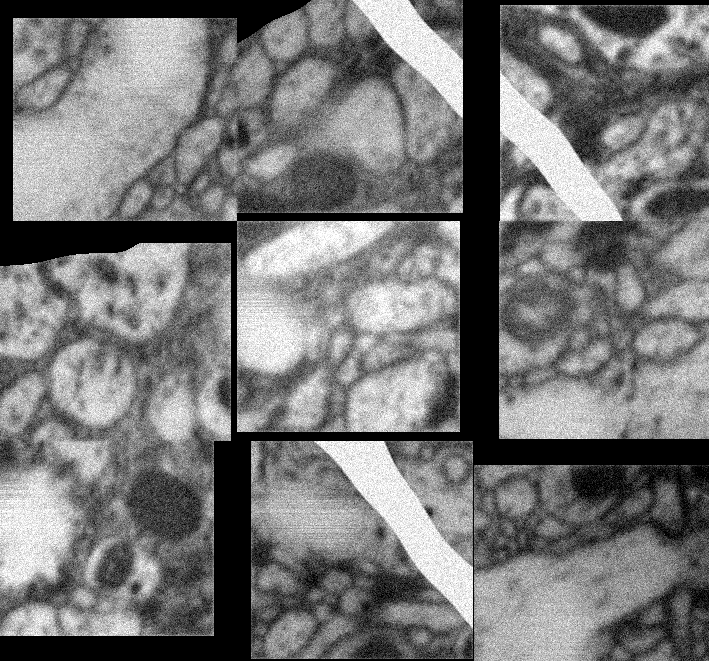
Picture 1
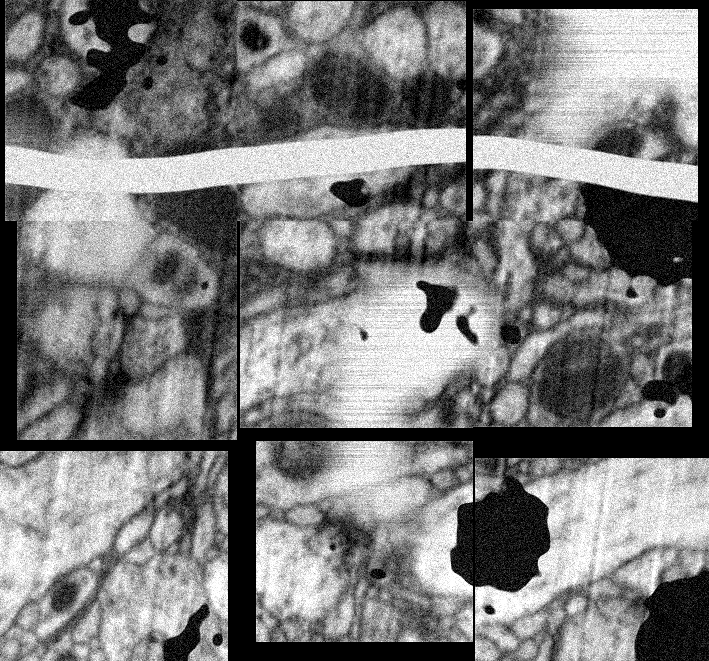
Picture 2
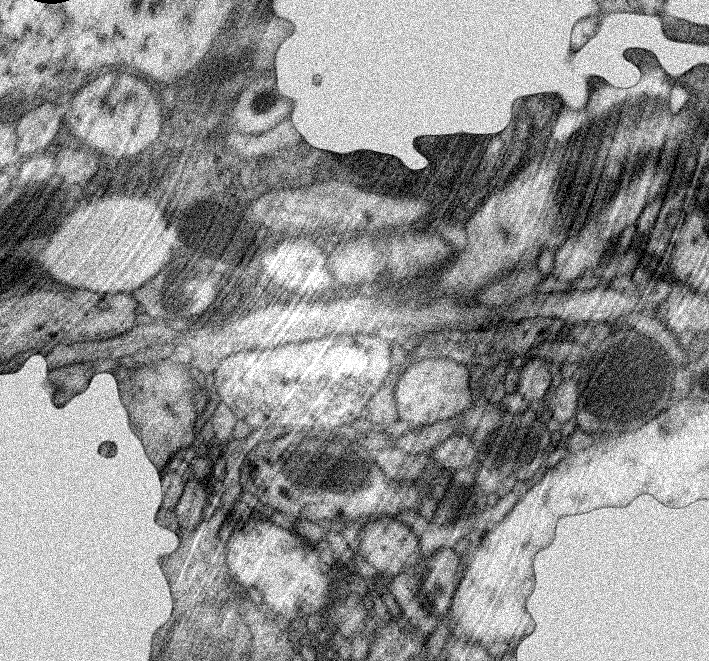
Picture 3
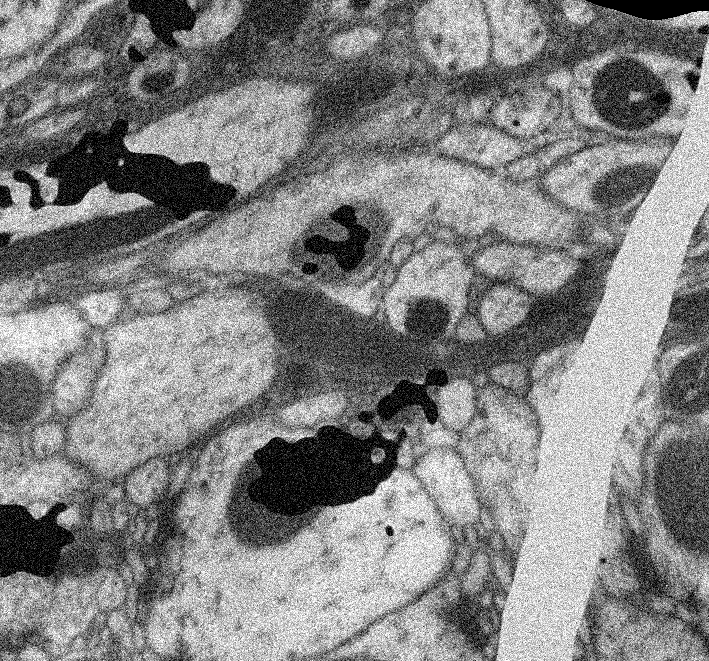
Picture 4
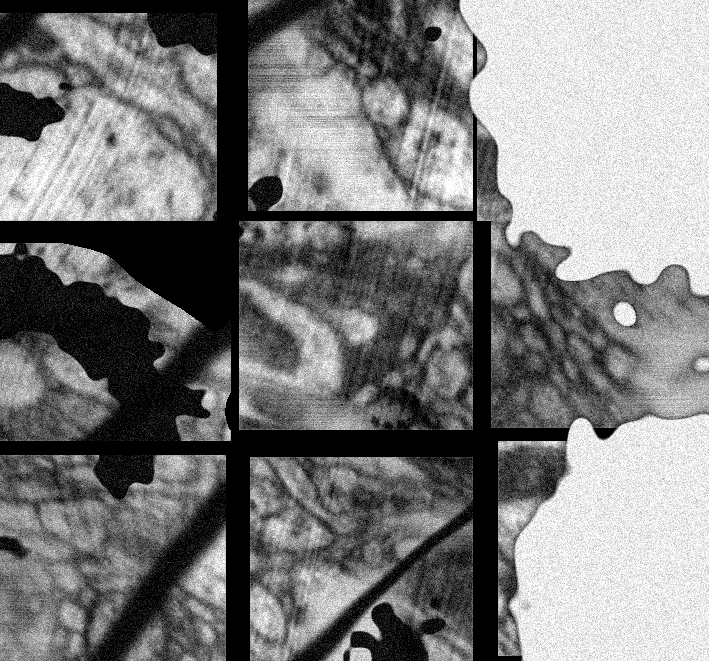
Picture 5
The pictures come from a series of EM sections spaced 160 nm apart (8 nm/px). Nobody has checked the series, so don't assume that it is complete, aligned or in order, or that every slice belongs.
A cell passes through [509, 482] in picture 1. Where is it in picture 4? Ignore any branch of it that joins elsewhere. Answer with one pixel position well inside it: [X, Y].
[455, 400]

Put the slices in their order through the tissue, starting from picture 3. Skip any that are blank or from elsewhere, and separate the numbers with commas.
3, 2, 1, 5, 4

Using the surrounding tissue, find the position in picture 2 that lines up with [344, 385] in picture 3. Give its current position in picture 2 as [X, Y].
[328, 356]

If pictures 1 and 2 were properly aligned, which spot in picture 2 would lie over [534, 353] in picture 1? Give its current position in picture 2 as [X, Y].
[295, 489]

